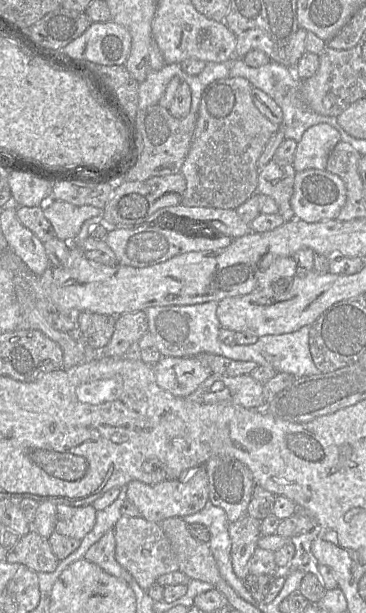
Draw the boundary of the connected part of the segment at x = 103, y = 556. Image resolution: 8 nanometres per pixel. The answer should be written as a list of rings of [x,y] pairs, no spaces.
[[[109,529],[96,543],[85,553],[84,559],[97,564],[105,572],[130,583],[133,576],[123,568],[115,557],[115,531]]]

